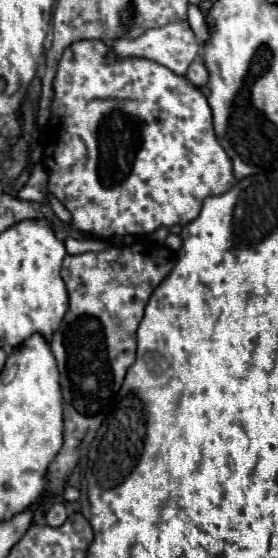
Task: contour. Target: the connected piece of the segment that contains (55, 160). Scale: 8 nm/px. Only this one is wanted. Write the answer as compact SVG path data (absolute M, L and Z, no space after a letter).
M79 40L65 48L57 76L53 80L55 96L51 104L51 124L59 124L59 128L53 132L55 138L51 138L45 146L45 168L49 174L49 190L63 202L63 206L71 212L71 228L79 230L83 234L89 234L91 238L109 238L109 236L125 236L125 234L151 234L159 226L173 226L173 224L189 224L197 218L203 200L207 196L219 196L227 192L237 180L233 176L231 158L225 154L225 150L219 146L215 132L213 132L213 118L211 108L207 104L207 98L201 94L199 88L195 88L187 78L173 74L165 66L151 62L147 58L127 58L123 62L117 62L113 54L109 52L109 46L101 40Z

